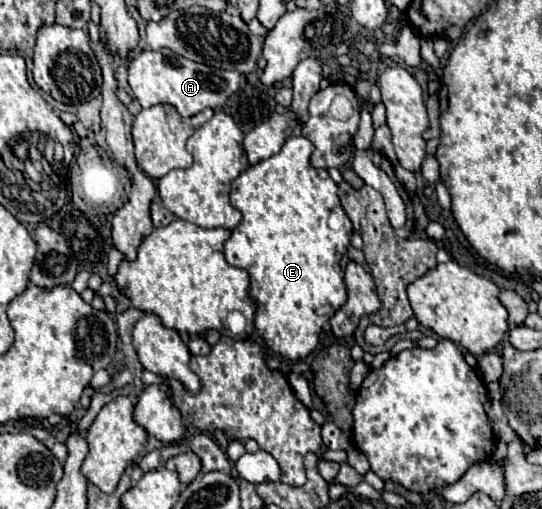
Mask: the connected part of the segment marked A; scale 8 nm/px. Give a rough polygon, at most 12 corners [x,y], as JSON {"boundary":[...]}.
{"boundary":[[142,50],[128,84],[142,108],[222,108],[238,72]]}

